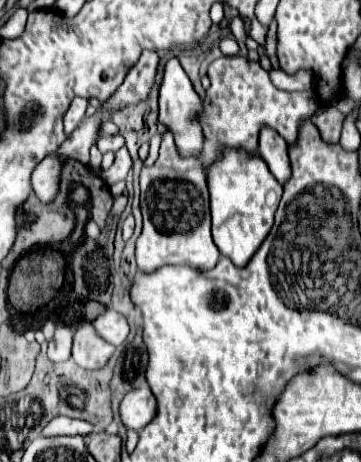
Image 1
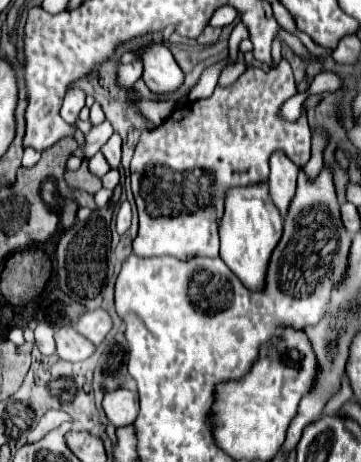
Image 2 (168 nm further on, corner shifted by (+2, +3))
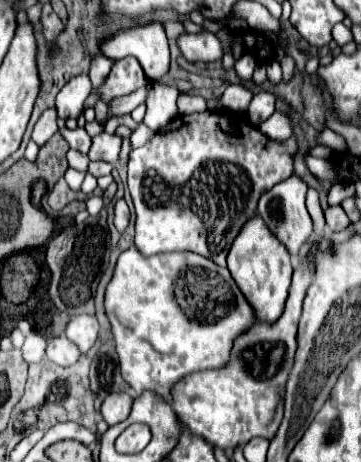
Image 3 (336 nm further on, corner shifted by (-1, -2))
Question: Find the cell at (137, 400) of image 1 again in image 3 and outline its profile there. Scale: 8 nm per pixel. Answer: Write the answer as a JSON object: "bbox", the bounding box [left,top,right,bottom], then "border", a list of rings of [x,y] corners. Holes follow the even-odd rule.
{"bbox":[102,392,132,426],"border":[[[114,392],[112,396],[106,396],[106,400],[102,402],[102,418],[108,422],[108,426],[120,424],[122,420],[128,418],[130,410],[132,410],[132,396],[126,392]]]}

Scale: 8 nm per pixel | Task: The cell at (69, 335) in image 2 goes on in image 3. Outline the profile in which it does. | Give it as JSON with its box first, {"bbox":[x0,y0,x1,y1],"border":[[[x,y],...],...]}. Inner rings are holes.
{"bbox":[46,334,82,366],"border":[[[64,334],[62,336],[56,336],[48,342],[48,348],[46,348],[46,356],[56,362],[58,366],[72,366],[80,360],[82,352],[80,348],[76,348],[76,344],[72,344],[72,340],[68,340]]]}

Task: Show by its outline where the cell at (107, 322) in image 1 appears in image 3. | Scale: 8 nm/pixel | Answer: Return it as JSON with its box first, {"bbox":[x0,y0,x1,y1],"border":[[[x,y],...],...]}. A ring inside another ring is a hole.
{"bbox":[66,316,100,352],"border":[[[74,316],[68,326],[66,326],[66,336],[78,344],[78,348],[82,352],[88,352],[96,340],[98,340],[98,332],[100,332],[100,324],[96,320],[96,316]]]}

